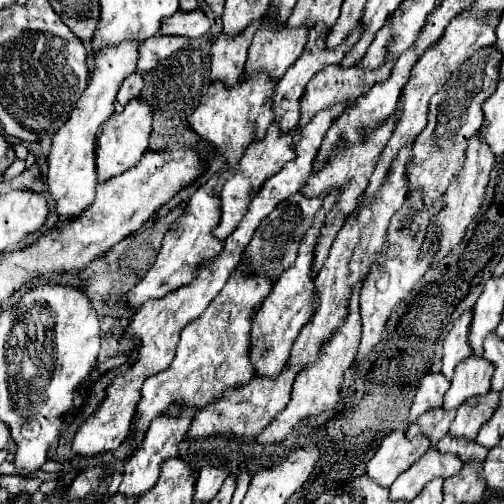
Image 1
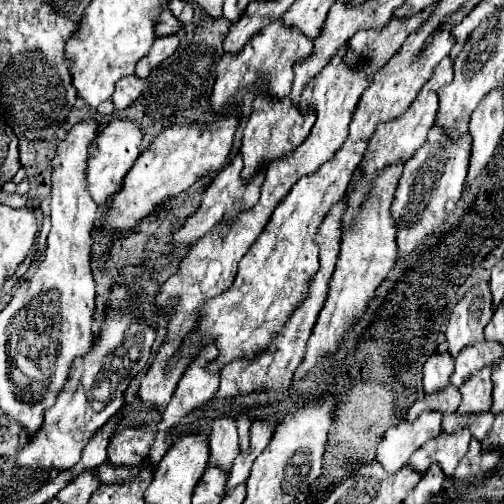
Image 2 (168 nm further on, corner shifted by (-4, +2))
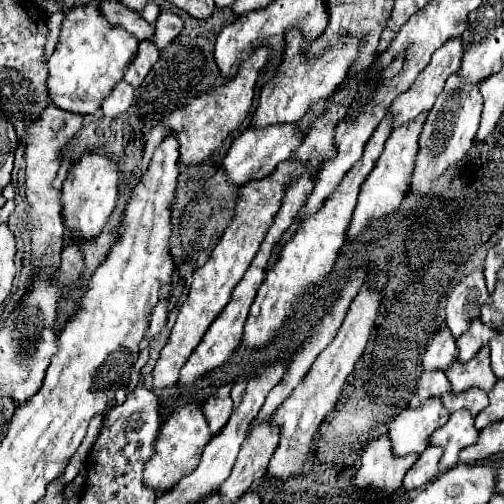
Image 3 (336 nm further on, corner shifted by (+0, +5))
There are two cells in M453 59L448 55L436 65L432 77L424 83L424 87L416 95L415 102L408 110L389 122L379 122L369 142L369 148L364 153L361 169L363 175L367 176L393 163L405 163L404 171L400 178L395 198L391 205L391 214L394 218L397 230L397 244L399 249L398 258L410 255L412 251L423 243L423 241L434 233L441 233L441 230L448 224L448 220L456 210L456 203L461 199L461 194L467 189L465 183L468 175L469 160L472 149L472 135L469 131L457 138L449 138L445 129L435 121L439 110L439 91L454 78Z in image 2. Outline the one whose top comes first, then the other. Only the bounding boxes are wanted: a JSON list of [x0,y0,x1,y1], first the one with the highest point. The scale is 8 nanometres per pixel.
[[361,55,454,176],[391,121,472,258]]

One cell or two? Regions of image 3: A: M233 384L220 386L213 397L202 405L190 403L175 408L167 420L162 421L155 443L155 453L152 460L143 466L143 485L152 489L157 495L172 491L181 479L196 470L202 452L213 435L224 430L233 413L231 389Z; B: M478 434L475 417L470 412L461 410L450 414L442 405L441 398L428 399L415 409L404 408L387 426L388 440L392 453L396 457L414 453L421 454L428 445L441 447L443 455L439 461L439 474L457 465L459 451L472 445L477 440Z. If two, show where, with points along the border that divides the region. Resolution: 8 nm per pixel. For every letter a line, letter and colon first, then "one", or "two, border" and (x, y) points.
A: two, border (202, 405), (208, 430), (212, 435)
B: two, border (451, 414), (429, 436), (428, 444)

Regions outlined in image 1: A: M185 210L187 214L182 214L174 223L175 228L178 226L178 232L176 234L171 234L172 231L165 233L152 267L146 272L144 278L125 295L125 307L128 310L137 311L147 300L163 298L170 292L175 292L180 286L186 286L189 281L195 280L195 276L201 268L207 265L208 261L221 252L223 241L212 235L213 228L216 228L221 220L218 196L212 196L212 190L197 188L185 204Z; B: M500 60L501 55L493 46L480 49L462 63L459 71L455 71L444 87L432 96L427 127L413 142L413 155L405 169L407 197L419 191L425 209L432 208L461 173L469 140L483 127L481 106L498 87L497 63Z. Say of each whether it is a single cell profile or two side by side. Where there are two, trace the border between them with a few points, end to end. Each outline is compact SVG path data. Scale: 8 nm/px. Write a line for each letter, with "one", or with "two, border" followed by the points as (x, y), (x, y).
A: one
B: one

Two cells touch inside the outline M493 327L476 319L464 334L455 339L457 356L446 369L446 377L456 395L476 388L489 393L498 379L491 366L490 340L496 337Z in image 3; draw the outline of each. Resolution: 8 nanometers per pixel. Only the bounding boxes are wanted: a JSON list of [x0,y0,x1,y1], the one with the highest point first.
[[455,319,498,364],[445,346,498,395]]

